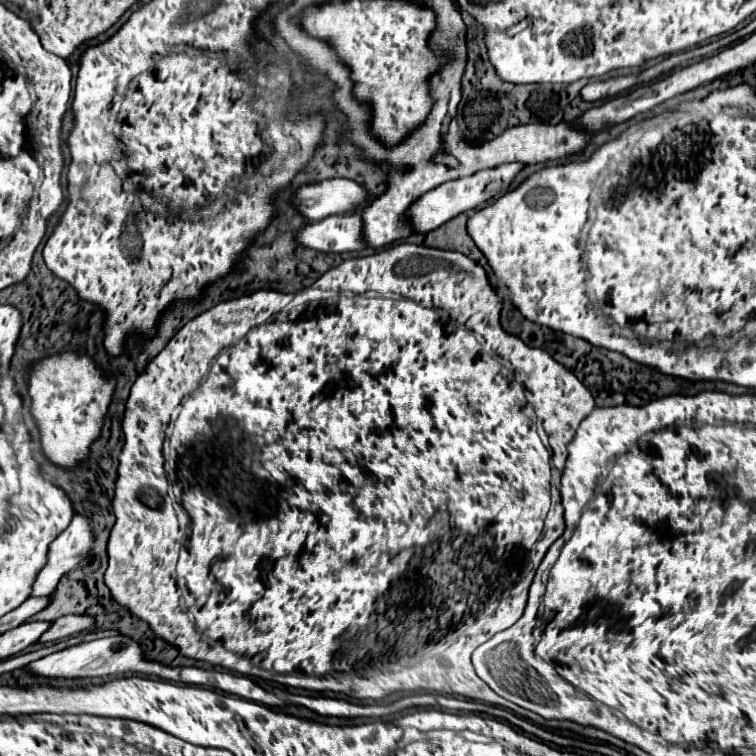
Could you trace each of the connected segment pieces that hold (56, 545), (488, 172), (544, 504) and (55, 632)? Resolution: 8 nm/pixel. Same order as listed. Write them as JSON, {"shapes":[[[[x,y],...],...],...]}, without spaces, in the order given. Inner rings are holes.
{"shapes":[[[[74,515],[72,523],[50,543],[48,561],[38,571],[36,581],[32,585],[30,597],[46,597],[56,589],[56,583],[64,573],[76,567],[92,547],[90,523],[82,515]]],[[[506,163],[506,165],[498,165],[494,169],[482,169],[474,175],[468,177],[460,177],[456,181],[446,181],[440,187],[424,193],[418,201],[414,201],[414,205],[406,211],[406,219],[410,219],[410,227],[414,229],[414,233],[428,233],[440,225],[444,225],[446,221],[450,221],[452,217],[456,217],[458,213],[470,211],[482,203],[486,203],[488,199],[492,199],[498,193],[508,191],[512,179],[516,177],[516,173],[522,169],[522,163]]],[[[400,243],[400,245],[394,245],[394,247],[390,247],[390,249],[386,249],[386,251],[380,251],[380,253],[376,253],[376,255],[366,255],[366,257],[356,257],[356,259],[348,259],[348,261],[342,261],[342,263],[340,263],[340,265],[338,265],[338,267],[334,267],[334,269],[332,269],[332,271],[328,271],[328,273],[326,273],[326,275],[324,275],[324,277],[322,277],[322,279],[320,279],[320,281],[316,281],[316,283],[314,283],[314,285],[312,285],[312,287],[310,287],[310,289],[308,289],[308,291],[310,291],[310,293],[308,293],[308,295],[310,295],[310,299],[306,299],[306,301],[302,301],[302,303],[296,303],[296,301],[294,301],[294,299],[296,299],[296,297],[294,297],[294,295],[293,295],[293,294],[286,294],[286,293],[280,293],[280,292],[277,292],[277,291],[256,291],[256,292],[254,292],[254,293],[252,293],[252,295],[244,295],[244,297],[238,297],[238,299],[230,299],[230,301],[222,301],[222,303],[218,303],[218,305],[214,305],[214,307],[212,307],[212,309],[208,309],[208,311],[204,311],[204,313],[200,313],[200,315],[198,315],[198,317],[194,317],[194,319],[192,319],[192,321],[188,321],[188,323],[186,323],[186,325],[184,325],[184,327],[182,327],[182,329],[180,329],[180,331],[178,331],[178,333],[176,333],[176,335],[174,335],[174,337],[172,337],[172,339],[170,339],[170,341],[168,341],[168,345],[166,345],[166,347],[164,347],[164,349],[162,349],[162,351],[160,351],[160,353],[158,353],[158,355],[156,355],[156,357],[154,357],[154,359],[152,359],[152,361],[150,361],[150,363],[148,363],[148,365],[146,365],[146,369],[144,369],[144,373],[140,373],[140,375],[138,375],[138,379],[136,379],[136,383],[134,383],[134,385],[132,385],[132,393],[130,393],[130,397],[128,397],[128,403],[126,403],[126,409],[125,409],[125,412],[124,412],[124,416],[123,416],[123,419],[122,419],[122,431],[123,431],[123,433],[124,433],[124,447],[122,447],[122,453],[120,453],[120,467],[118,467],[118,481],[116,481],[116,495],[114,495],[114,501],[112,501],[112,507],[114,507],[114,515],[116,515],[116,523],[114,523],[114,527],[112,527],[112,531],[110,531],[110,539],[108,539],[108,569],[106,569],[106,573],[104,573],[104,575],[106,575],[106,581],[104,581],[104,583],[106,583],[106,585],[108,585],[108,589],[110,589],[110,595],[112,595],[112,599],[114,599],[114,601],[116,601],[116,603],[120,603],[120,605],[122,605],[122,607],[126,607],[126,609],[128,609],[128,611],[130,611],[130,613],[132,613],[132,615],[136,615],[136,617],[138,617],[138,619],[142,619],[142,621],[146,621],[146,623],[148,623],[148,625],[150,625],[150,629],[152,629],[152,631],[154,631],[154,633],[156,633],[156,635],[158,635],[158,637],[162,637],[162,639],[164,639],[164,641],[168,641],[168,643],[170,643],[170,645],[174,645],[174,647],[178,647],[178,649],[180,649],[180,653],[182,653],[182,655],[184,655],[184,657],[190,657],[190,659],[200,659],[200,661],[208,661],[208,663],[210,663],[210,665],[218,665],[218,667],[224,667],[224,669],[230,669],[230,671],[236,671],[236,673],[242,673],[242,675],[252,675],[252,677],[258,677],[258,679],[264,679],[264,681],[272,681],[272,683],[280,683],[280,685],[286,685],[286,687],[296,687],[296,689],[308,689],[308,691],[318,691],[318,693],[326,693],[326,691],[332,691],[332,693],[342,693],[342,695],[346,695],[346,697],[350,697],[350,699],[374,699],[374,701],[380,701],[380,699],[384,699],[384,697],[388,697],[388,695],[390,695],[390,693],[394,693],[394,691],[420,691],[420,689],[422,689],[422,687],[418,687],[418,683],[426,683],[426,679],[430,679],[430,691],[436,691],[436,693],[446,693],[446,695],[462,695],[462,697],[466,697],[466,699],[474,699],[474,701],[482,701],[482,703],[490,703],[490,705],[498,705],[498,707],[504,707],[504,709],[510,709],[510,711],[514,711],[514,713],[516,713],[516,715],[520,715],[520,717],[524,717],[524,719],[530,719],[530,721],[532,721],[532,723],[536,723],[536,725],[540,725],[540,727],[544,727],[544,729],[551,729],[551,730],[558,730],[558,731],[563,731],[563,730],[565,730],[565,731],[571,731],[571,732],[572,732],[572,733],[573,733],[573,734],[577,734],[577,735],[579,735],[579,736],[582,736],[582,737],[584,737],[584,738],[586,738],[586,739],[594,739],[594,738],[595,738],[595,740],[596,740],[596,741],[602,741],[602,742],[608,742],[608,735],[610,735],[610,734],[608,734],[608,733],[606,733],[606,732],[604,732],[604,731],[602,731],[602,730],[599,730],[599,729],[596,729],[596,728],[594,728],[594,727],[584,727],[584,726],[582,726],[582,725],[579,725],[579,727],[578,727],[578,725],[574,725],[574,722],[572,722],[572,721],[571,721],[571,722],[570,722],[570,721],[566,721],[566,720],[564,720],[564,721],[560,721],[560,720],[555,720],[555,719],[552,719],[552,720],[549,720],[549,721],[546,721],[546,719],[542,719],[542,717],[540,717],[540,715],[536,715],[536,713],[530,713],[530,711],[526,711],[526,709],[522,709],[522,707],[518,707],[518,705],[514,705],[514,703],[510,703],[510,701],[506,701],[506,699],[502,699],[502,697],[500,697],[500,695],[496,695],[496,693],[494,693],[494,691],[490,691],[490,687],[488,687],[488,685],[486,685],[486,683],[484,683],[484,681],[482,681],[482,679],[480,679],[480,677],[478,677],[478,675],[476,675],[476,671],[474,671],[474,667],[473,667],[473,665],[472,665],[472,662],[471,662],[471,656],[472,656],[472,653],[473,653],[473,651],[474,651],[474,650],[475,650],[475,649],[476,649],[476,648],[477,648],[477,647],[478,647],[478,646],[479,646],[479,645],[481,645],[481,644],[483,644],[483,643],[484,643],[484,642],[486,642],[486,641],[488,641],[488,639],[490,639],[490,638],[491,638],[491,637],[492,637],[492,636],[493,636],[493,635],[495,635],[495,634],[496,634],[496,633],[498,633],[498,632],[500,632],[500,631],[502,631],[502,630],[504,630],[504,629],[506,629],[506,627],[510,627],[510,625],[512,625],[512,623],[514,623],[514,621],[516,621],[516,619],[518,619],[518,617],[520,617],[520,615],[522,615],[522,611],[524,611],[524,607],[526,607],[526,599],[528,599],[528,591],[529,591],[529,587],[530,587],[530,585],[532,585],[532,581],[533,581],[533,580],[532,580],[532,579],[534,579],[534,575],[536,575],[536,569],[538,569],[538,565],[540,565],[540,561],[542,561],[542,559],[544,559],[544,555],[546,555],[546,551],[548,551],[548,547],[550,547],[550,545],[552,545],[552,543],[554,543],[554,541],[556,541],[556,539],[558,539],[558,537],[560,537],[560,535],[562,535],[562,533],[563,533],[563,532],[564,532],[564,517],[563,517],[563,513],[564,513],[564,511],[563,511],[563,508],[562,508],[562,506],[560,506],[560,501],[558,501],[558,491],[554,491],[554,485],[556,485],[556,487],[558,487],[558,475],[560,475],[560,473],[562,473],[562,469],[564,469],[564,467],[565,467],[565,462],[566,462],[566,459],[567,459],[567,457],[568,457],[568,445],[569,445],[569,444],[570,444],[570,441],[572,441],[572,439],[574,439],[574,431],[576,431],[576,429],[578,429],[578,425],[580,425],[580,421],[582,421],[582,419],[584,419],[584,417],[586,417],[586,415],[588,415],[588,413],[590,413],[590,411],[592,411],[592,409],[594,409],[594,399],[592,399],[592,395],[590,395],[590,391],[588,391],[588,389],[586,389],[586,387],[584,387],[584,385],[582,385],[582,383],[580,383],[580,381],[578,381],[578,377],[576,377],[576,375],[574,375],[574,373],[570,373],[570,371],[568,371],[568,369],[566,369],[566,367],[564,367],[564,365],[560,365],[560,363],[558,363],[558,361],[554,361],[554,359],[552,359],[552,357],[550,357],[550,355],[548,355],[548,353],[546,353],[546,351],[544,351],[544,349],[536,349],[536,347],[528,347],[528,345],[526,345],[526,343],[524,343],[524,341],[522,341],[522,339],[518,339],[518,337],[514,337],[514,335],[508,335],[508,333],[506,333],[506,331],[504,331],[504,329],[502,329],[502,327],[500,327],[500,309],[502,309],[502,303],[500,303],[500,299],[498,299],[498,297],[496,297],[496,291],[494,291],[494,289],[492,289],[492,285],[490,285],[490,281],[488,281],[488,275],[486,275],[486,271],[484,271],[484,269],[482,269],[482,267],[480,267],[480,265],[478,265],[478,263],[476,263],[476,261],[474,261],[474,259],[470,259],[470,257],[466,257],[466,255],[462,255],[462,253],[456,253],[456,251],[442,251],[442,249],[430,249],[430,247],[420,247],[420,245],[408,245],[408,243]],[[168,425],[170,425],[170,429],[172,429],[172,435],[170,435],[170,445],[172,445],[172,449],[174,449],[174,453],[178,453],[178,463],[176,463],[176,473],[178,473],[178,477],[180,477],[180,479],[186,479],[186,483],[182,483],[182,493],[180,493],[180,503],[182,503],[182,507],[184,507],[184,509],[186,509],[186,512],[185,512],[185,510],[184,510],[184,509],[183,509],[183,508],[182,508],[182,507],[181,507],[181,505],[180,505],[180,504],[179,504],[179,502],[178,502],[178,501],[177,501],[177,499],[176,499],[176,498],[175,498],[175,496],[174,496],[174,495],[173,495],[173,491],[172,491],[172,486],[171,486],[171,484],[169,484],[169,489],[168,489],[168,481],[166,481],[166,487],[164,487],[164,483],[162,483],[162,471],[164,471],[164,457],[162,457],[162,445],[164,445],[164,439],[166,439],[166,427],[168,427]],[[138,487],[142,487],[142,491],[154,491],[154,493],[156,493],[156,503],[158,503],[158,505],[156,505],[156,507],[152,507],[152,505],[148,505],[148,503],[144,503],[144,501],[142,501],[142,499],[138,499]],[[177,563],[178,563],[178,575],[182,575],[182,583],[186,583],[186,603],[190,603],[190,615],[186,615],[186,611],[185,611],[185,610],[184,610],[184,609],[183,609],[183,607],[182,607],[182,599],[180,599],[180,598],[181,598],[181,594],[180,594],[180,593],[178,593],[178,587],[177,587],[177,585],[176,585],[176,580],[175,580],[175,579],[174,579],[174,578],[175,578],[175,577],[176,577],[176,573],[175,573],[175,568],[176,568],[176,565],[177,565]],[[230,657],[232,657],[232,659],[234,659],[234,657],[242,657],[242,659],[246,659],[246,661],[248,661],[248,663],[228,663],[228,661],[232,661],[232,659],[230,659]]],[[[64,615],[56,621],[50,623],[50,629],[38,639],[40,643],[48,643],[48,641],[58,641],[64,637],[70,637],[74,633],[80,633],[84,629],[88,629],[90,625],[94,625],[94,619],[84,617],[84,615]]]]}

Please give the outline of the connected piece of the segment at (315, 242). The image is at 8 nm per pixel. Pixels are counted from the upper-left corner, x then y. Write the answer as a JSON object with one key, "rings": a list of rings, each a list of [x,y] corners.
{"rings":[[[334,215],[308,227],[300,227],[294,235],[294,241],[300,247],[326,251],[326,253],[346,253],[366,249],[362,239],[362,221],[360,215]]]}

